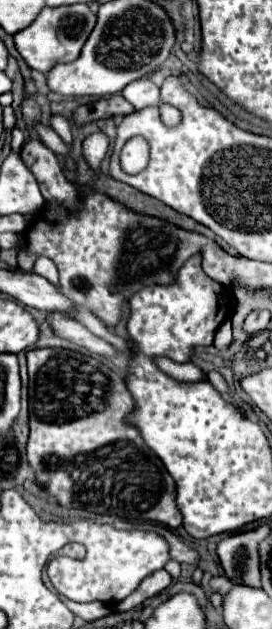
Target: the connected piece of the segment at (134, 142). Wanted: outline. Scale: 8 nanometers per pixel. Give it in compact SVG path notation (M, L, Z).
M132 137L122 153L120 153L120 163L122 163L122 169L130 175L134 173L140 173L146 169L146 165L149 162L149 145L147 141L144 141L142 137Z

